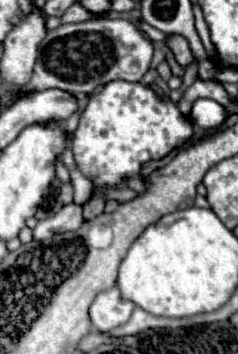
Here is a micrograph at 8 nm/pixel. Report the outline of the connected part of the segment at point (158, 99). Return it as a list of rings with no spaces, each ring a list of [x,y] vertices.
[[[114,81],[90,97],[74,131],[72,153],[78,171],[94,185],[128,187],[142,193],[148,185],[146,175],[142,175],[142,165],[166,157],[194,135],[192,119],[182,115],[168,95],[156,95],[152,87],[142,83]]]

